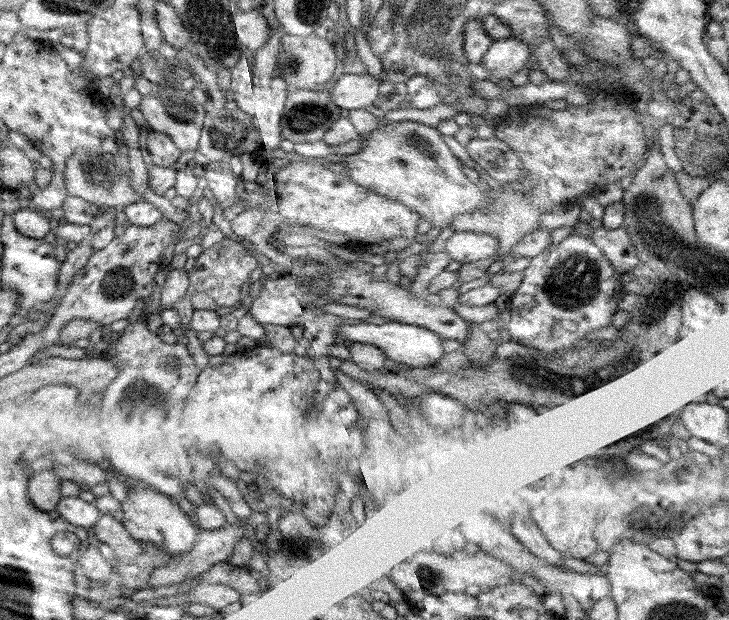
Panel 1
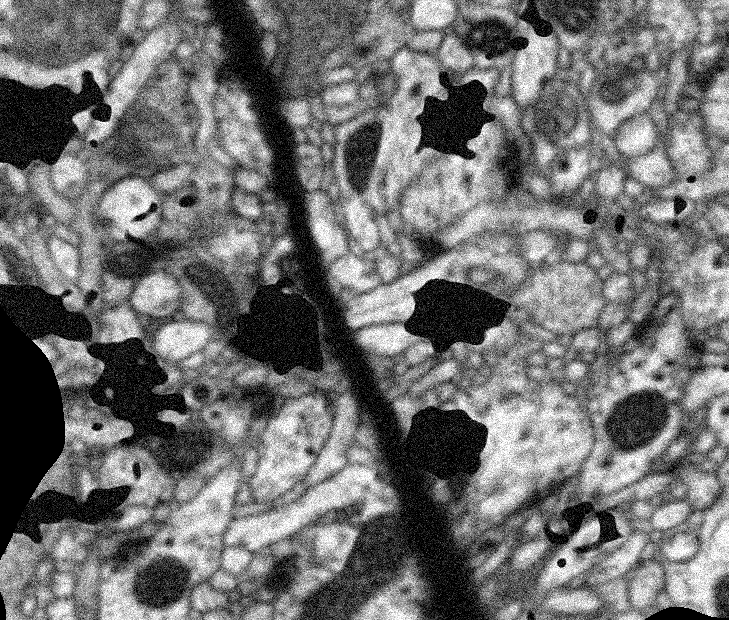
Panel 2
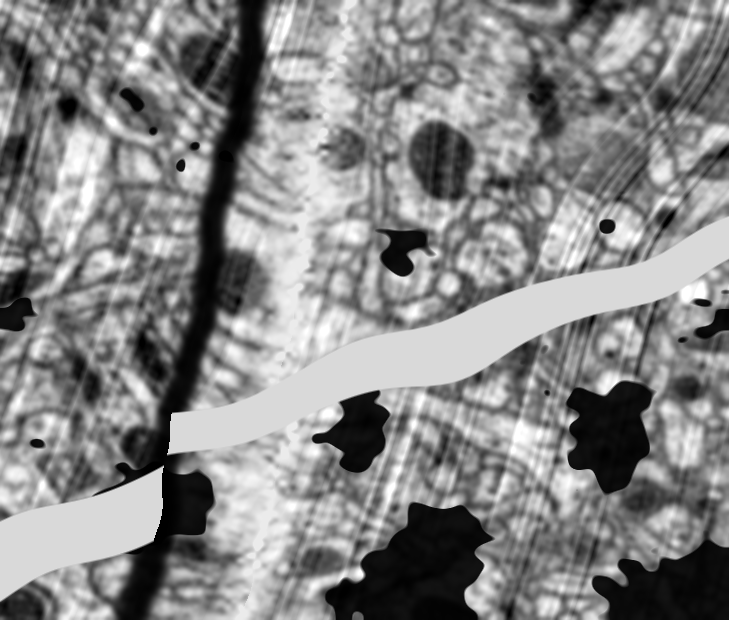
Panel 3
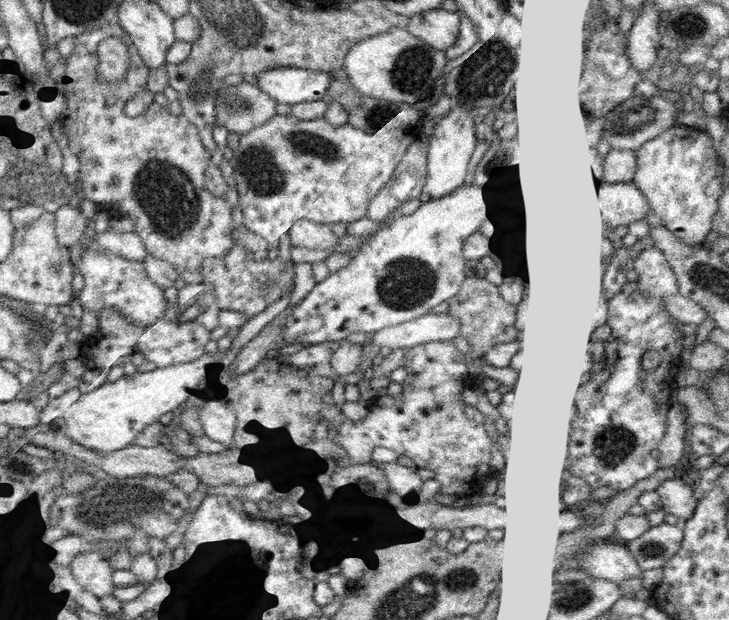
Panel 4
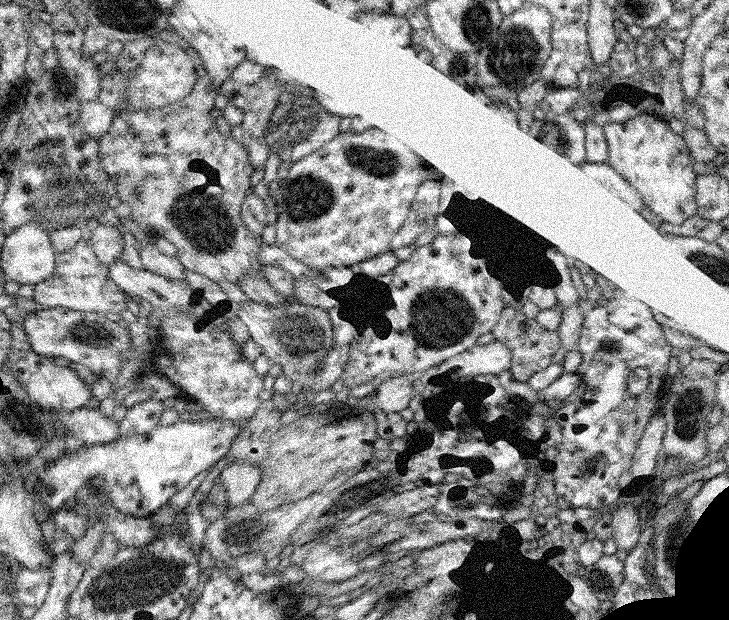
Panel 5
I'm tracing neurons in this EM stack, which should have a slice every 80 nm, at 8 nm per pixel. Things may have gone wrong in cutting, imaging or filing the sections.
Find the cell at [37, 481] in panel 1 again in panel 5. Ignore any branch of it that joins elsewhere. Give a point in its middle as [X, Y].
[625, 530]

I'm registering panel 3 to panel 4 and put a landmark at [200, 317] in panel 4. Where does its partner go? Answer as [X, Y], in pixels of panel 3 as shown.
[451, 300]

